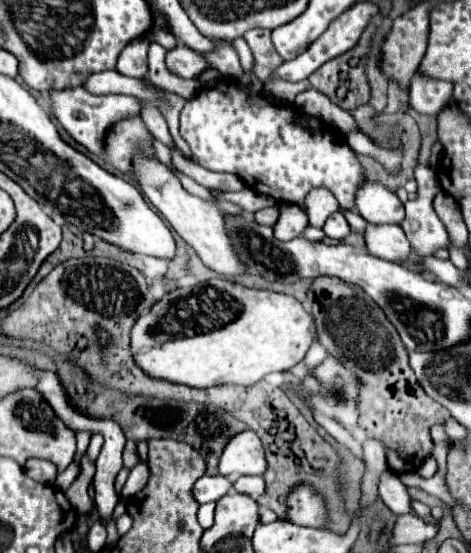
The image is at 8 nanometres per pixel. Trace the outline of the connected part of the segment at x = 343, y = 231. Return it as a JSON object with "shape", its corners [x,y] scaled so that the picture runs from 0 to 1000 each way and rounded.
{"shape":[[[713,382],[713,385],[705,385],[696,396],[692,396],[692,403],[688,403],[688,421],[696,425],[696,429],[705,429],[705,432],[730,432],[739,421],[743,421],[743,407],[739,407],[739,400],[730,396],[730,389],[722,385],[722,382]]]}

